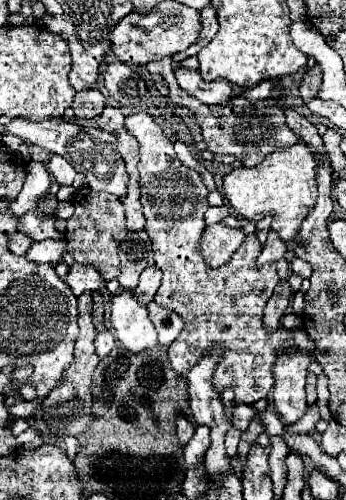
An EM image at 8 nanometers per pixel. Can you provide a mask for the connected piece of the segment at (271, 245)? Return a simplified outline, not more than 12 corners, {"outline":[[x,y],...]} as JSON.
{"outline":[[275,230],[267,236],[257,266],[275,262],[287,252]]}

